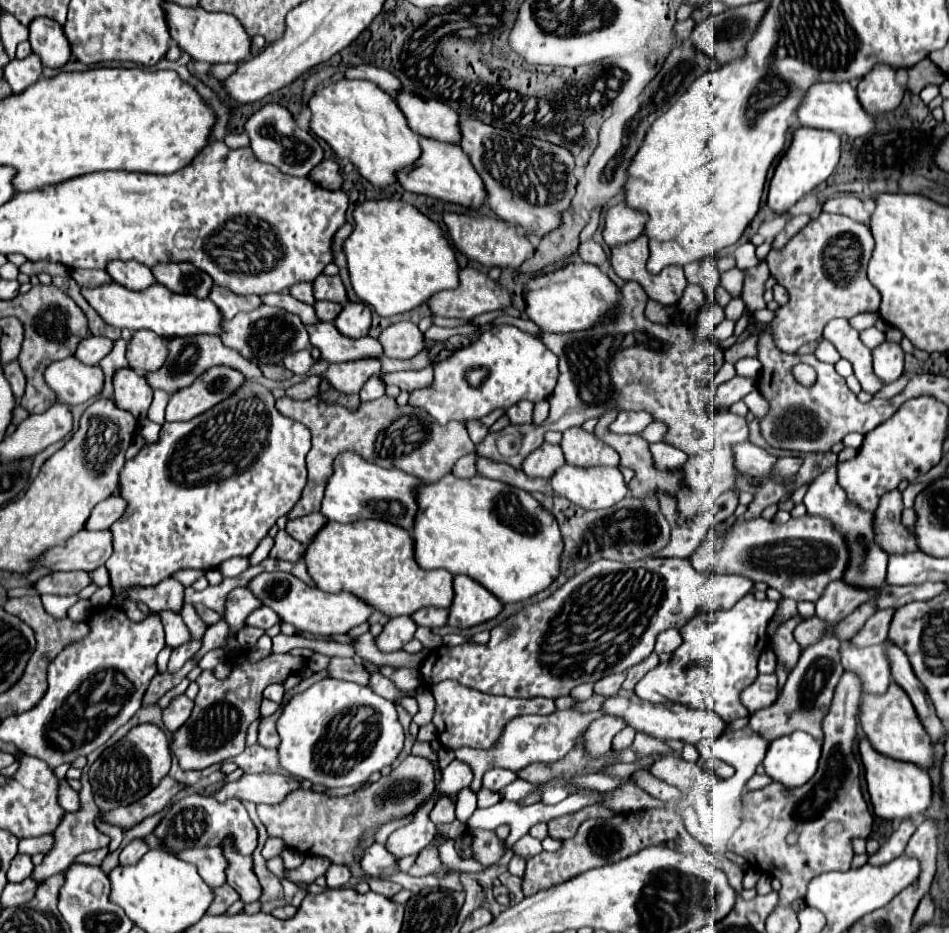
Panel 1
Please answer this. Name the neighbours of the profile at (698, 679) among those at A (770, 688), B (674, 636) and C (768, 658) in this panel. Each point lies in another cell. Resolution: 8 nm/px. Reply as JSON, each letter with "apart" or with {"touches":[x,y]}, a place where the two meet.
{"A":{"touches":[741,692]},"B":{"touches":[679,644]},"C":{"touches":[757,660]}}

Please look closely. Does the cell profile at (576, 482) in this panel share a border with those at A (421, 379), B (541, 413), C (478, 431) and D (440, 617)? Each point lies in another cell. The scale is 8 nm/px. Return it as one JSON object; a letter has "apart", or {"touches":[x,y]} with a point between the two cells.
{"A":"apart","B":"apart","C":"apart","D":"apart"}

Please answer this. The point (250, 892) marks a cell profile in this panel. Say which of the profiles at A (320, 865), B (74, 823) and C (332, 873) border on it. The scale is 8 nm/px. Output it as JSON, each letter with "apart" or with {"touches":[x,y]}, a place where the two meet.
{"A":"apart","B":"apart","C":"apart"}

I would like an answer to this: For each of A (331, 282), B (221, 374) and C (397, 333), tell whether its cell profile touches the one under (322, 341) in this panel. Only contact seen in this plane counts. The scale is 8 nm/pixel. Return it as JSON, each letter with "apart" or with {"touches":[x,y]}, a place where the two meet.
{"A":"apart","B":"apart","C":{"touches":[381,347]}}

